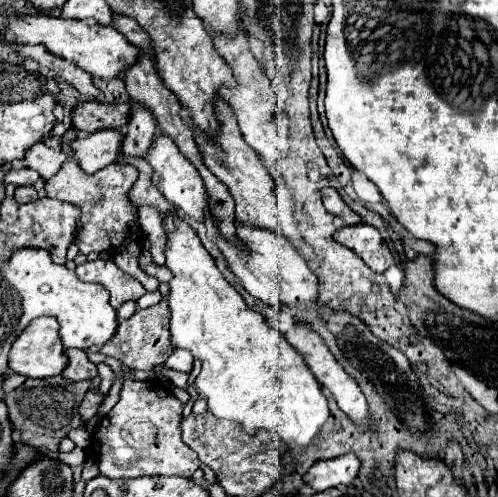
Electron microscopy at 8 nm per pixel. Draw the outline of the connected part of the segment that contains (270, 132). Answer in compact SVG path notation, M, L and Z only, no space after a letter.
M240 31L238 37L232 39L232 41L224 39L222 35L214 35L214 47L226 59L226 63L230 65L230 69L234 73L234 79L238 83L234 89L220 91L220 95L234 109L234 115L238 119L240 131L244 135L244 141L262 159L270 159L272 161L272 155L284 155L288 151L288 135L284 135L276 127L276 117L274 117L274 103L276 103L276 99L274 99L274 91L270 87L270 81L262 73L260 63L254 59L254 55L248 49L248 37L246 37L246 33Z

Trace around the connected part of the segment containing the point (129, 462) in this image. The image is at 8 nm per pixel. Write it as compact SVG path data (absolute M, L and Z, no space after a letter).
M126 381L120 401L100 421L92 435L92 449L100 473L112 479L140 475L178 475L192 477L202 465L198 455L180 439L182 403L158 381Z

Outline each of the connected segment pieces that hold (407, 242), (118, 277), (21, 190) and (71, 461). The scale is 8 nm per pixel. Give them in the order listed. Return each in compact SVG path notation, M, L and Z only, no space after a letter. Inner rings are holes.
M406 235L402 241L404 241L404 251L406 251L408 259L414 259L418 255L432 257L434 251L436 251L436 247L430 241L422 241L422 239L416 239L412 235Z
M86 261L84 265L76 267L76 275L82 281L94 281L104 285L110 291L110 305L118 310L122 303L134 301L134 295L144 295L146 289L140 285L138 279L120 271L112 261Z
M16 187L16 193L14 193L14 199L18 203L30 203L30 201L36 201L38 195L36 195L36 189L34 187Z
M75 447L71 452L58 451L56 458L60 459L60 461L64 461L64 463L71 467L76 467L86 461L87 455L83 449Z

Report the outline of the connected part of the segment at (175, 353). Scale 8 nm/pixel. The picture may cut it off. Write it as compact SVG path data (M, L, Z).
M174 347L172 353L168 355L166 359L166 365L174 371L190 371L192 369L192 363L194 363L194 357L190 351L184 351L184 349L178 349Z

